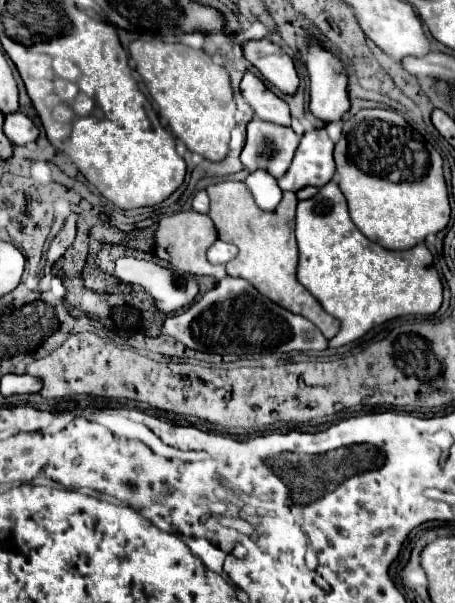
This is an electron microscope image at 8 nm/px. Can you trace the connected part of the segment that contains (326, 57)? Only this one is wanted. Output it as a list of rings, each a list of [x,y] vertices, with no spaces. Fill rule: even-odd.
[[[311,38],[311,44],[305,48],[305,66],[311,78],[311,102],[309,102],[311,112],[325,122],[337,122],[351,106],[349,94],[347,94],[349,76],[345,72],[345,64],[333,52],[325,50],[319,40]]]

